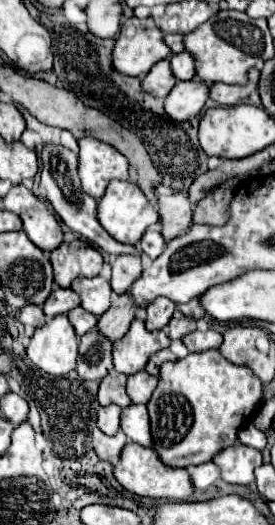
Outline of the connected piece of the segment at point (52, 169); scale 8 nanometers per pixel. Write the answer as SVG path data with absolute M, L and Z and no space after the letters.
M45 144L41 150L41 188L45 190L47 200L51 202L53 210L61 218L63 224L67 224L73 232L81 234L85 240L89 240L93 246L109 252L109 254L141 254L135 246L127 246L117 242L113 236L109 236L101 224L97 222L97 200L91 198L87 192L83 192L79 176L77 176L77 154L61 144Z

